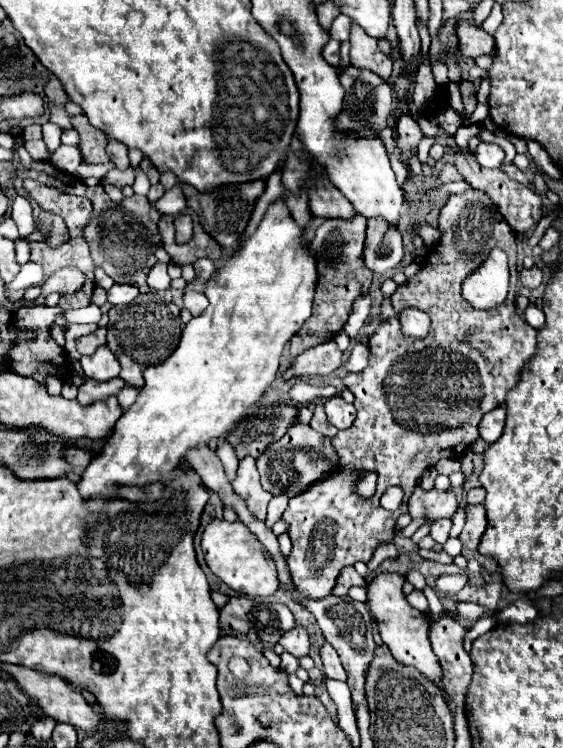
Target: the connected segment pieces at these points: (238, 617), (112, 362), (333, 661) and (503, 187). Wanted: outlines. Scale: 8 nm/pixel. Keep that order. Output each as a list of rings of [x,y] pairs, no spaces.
[[[246,596],[228,598],[226,606],[220,608],[220,632],[224,636],[238,636],[256,632],[264,642],[276,644],[280,632],[292,628],[292,612],[278,602],[258,604]]]
[[[108,346],[98,348],[92,356],[82,356],[80,364],[84,374],[94,380],[112,380],[120,374],[120,362],[112,356]]]
[[[324,642],[322,648],[320,648],[320,658],[322,658],[322,664],[324,664],[324,674],[328,678],[334,678],[334,680],[346,680],[346,670],[342,668],[342,662],[340,662],[340,656],[336,656],[336,650]]]
[[[456,148],[456,162],[454,162],[454,164],[456,164],[458,172],[464,176],[464,180],[466,180],[472,188],[482,190],[482,192],[486,192],[486,194],[490,196],[492,204],[498,208],[498,212],[502,214],[502,218],[512,226],[512,230],[514,230],[516,234],[526,234],[526,232],[530,232],[530,228],[536,226],[536,224],[544,218],[544,214],[542,214],[542,196],[536,194],[534,190],[530,190],[528,186],[524,186],[524,184],[508,178],[500,168],[492,168],[492,170],[482,168],[482,166],[476,162],[474,156],[468,156],[466,150],[460,150],[460,148]]]

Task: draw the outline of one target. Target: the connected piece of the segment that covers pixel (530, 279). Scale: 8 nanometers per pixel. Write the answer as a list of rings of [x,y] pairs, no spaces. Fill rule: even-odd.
[[[538,266],[524,268],[524,270],[520,272],[520,282],[522,282],[526,288],[530,288],[530,290],[538,288],[540,282],[542,282],[542,270],[540,270]]]

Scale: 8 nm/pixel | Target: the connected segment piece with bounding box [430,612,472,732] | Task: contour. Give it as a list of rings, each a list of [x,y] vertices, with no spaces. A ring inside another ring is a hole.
[[[446,612],[440,616],[440,620],[432,622],[430,626],[430,642],[432,642],[434,654],[440,658],[440,668],[442,668],[442,688],[446,698],[454,704],[454,732],[468,732],[464,700],[470,686],[470,678],[472,678],[472,660],[462,646],[464,636],[466,636],[466,628]]]

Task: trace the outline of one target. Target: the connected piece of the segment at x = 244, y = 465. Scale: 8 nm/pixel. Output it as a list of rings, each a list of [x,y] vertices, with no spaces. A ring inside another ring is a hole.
[[[246,456],[240,460],[232,486],[236,488],[236,494],[240,494],[240,498],[248,504],[248,510],[258,520],[266,520],[266,506],[268,506],[272,494],[260,486],[256,460],[252,456]]]

